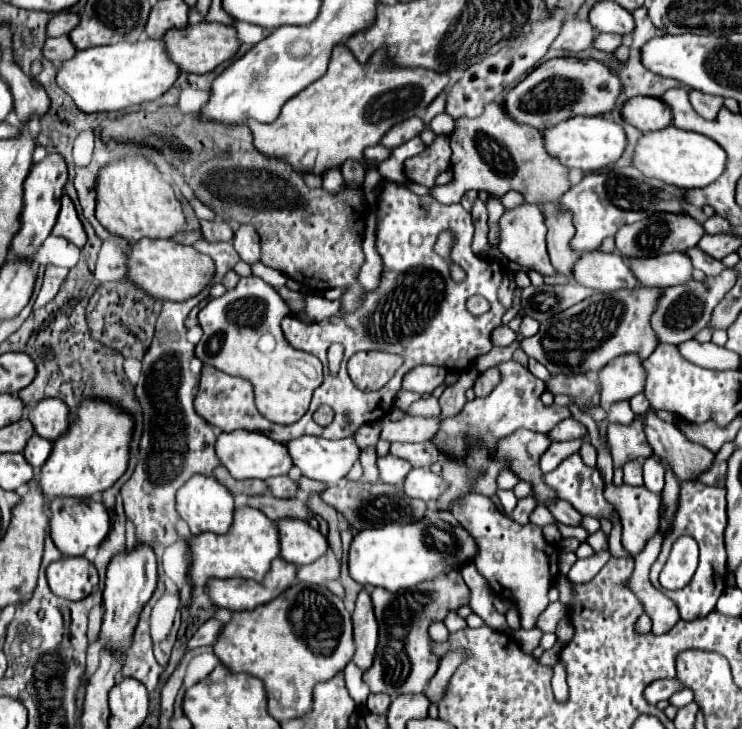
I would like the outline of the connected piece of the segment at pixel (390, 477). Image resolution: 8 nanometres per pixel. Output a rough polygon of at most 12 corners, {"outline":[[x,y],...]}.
{"outline":[[393,455],[377,459],[383,483],[403,485],[411,463]]}

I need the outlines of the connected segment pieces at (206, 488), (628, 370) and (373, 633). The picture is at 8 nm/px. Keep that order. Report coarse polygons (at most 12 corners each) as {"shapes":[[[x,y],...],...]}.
{"shapes":[[[193,475],[177,511],[193,535],[233,525],[233,495],[215,477]],[[621,355],[597,375],[601,405],[645,387],[637,355]],[[367,589],[353,611],[353,663],[371,667],[377,649],[377,621]]]}

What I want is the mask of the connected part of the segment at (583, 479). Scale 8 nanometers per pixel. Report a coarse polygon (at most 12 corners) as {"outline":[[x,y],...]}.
{"outline":[[579,453],[543,475],[581,515],[611,513],[599,470]]}

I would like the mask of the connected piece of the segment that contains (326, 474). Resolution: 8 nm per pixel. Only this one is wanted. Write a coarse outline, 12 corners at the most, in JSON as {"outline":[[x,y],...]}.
{"outline":[[299,437],[287,449],[323,485],[345,479],[361,453],[353,437]]}

